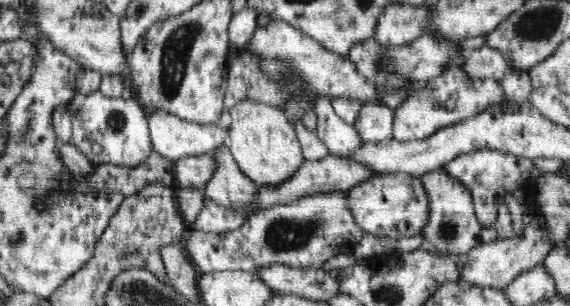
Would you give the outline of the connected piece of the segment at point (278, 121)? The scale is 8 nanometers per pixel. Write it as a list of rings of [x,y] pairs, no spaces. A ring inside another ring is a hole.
[[[246,98],[234,103],[229,114],[230,151],[241,171],[257,186],[278,186],[280,182],[286,182],[305,161],[296,129],[281,108],[258,101],[254,103]]]

